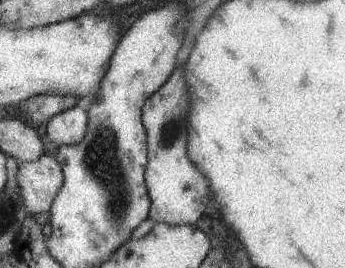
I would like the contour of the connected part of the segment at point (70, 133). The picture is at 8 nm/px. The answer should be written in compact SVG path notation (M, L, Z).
M72 106L53 115L46 124L45 133L48 139L58 146L69 146L84 135L87 124L87 113L78 106Z

